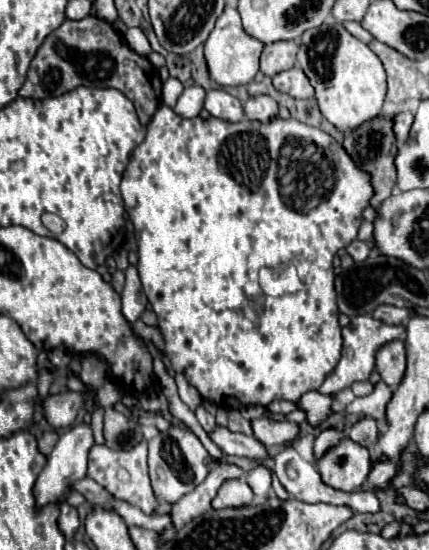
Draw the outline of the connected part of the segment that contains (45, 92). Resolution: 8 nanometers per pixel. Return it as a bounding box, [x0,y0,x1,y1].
[20,16,162,126]

